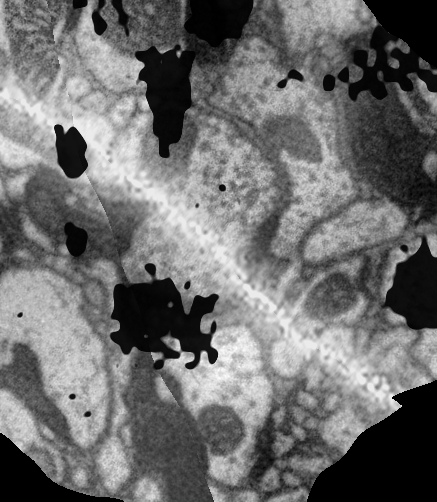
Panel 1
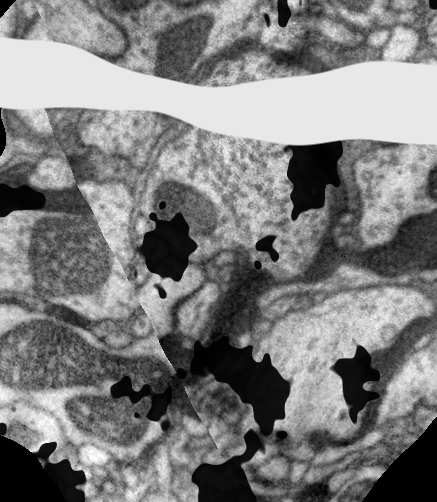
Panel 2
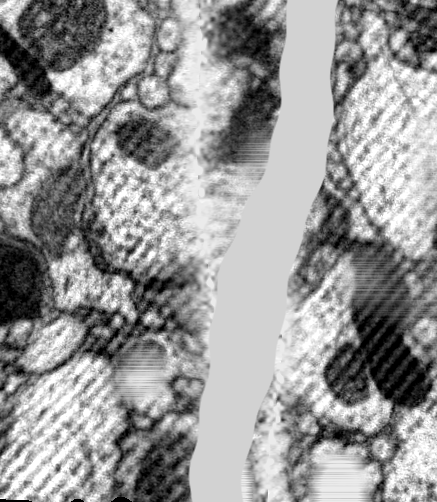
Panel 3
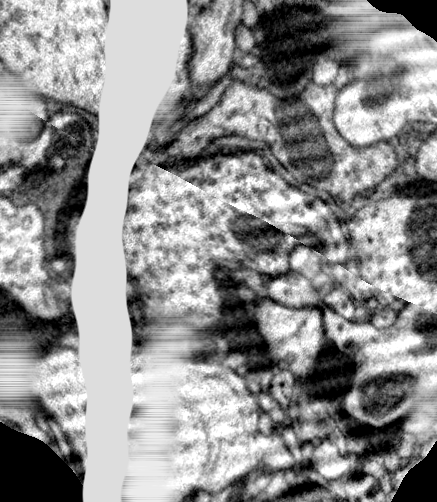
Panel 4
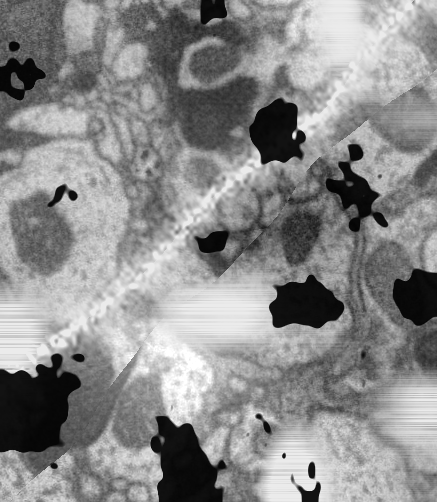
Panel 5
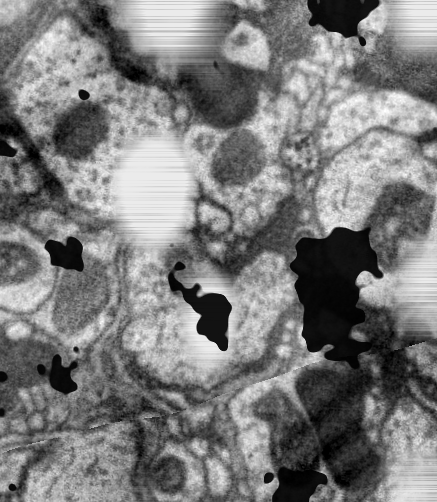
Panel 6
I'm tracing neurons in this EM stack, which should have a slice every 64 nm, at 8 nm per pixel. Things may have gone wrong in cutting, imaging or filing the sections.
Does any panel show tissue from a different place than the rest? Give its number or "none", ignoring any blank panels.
none

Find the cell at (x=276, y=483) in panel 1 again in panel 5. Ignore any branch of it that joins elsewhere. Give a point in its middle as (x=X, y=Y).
(x=116, y=501)

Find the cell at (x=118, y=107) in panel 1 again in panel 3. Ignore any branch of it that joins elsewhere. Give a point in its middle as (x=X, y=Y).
(x=152, y=92)

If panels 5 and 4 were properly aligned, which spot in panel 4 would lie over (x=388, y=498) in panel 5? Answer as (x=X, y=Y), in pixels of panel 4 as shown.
(x=85, y=19)

